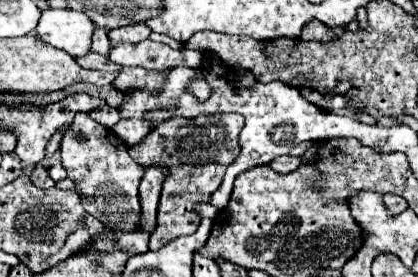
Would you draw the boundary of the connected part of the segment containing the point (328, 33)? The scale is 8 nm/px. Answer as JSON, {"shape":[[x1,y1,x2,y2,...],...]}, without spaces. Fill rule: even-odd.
{"shape":[[317,19,307,23,301,31,301,39,303,41,331,41,337,39,339,35,343,35,343,27,327,27,325,23,319,23]]}

